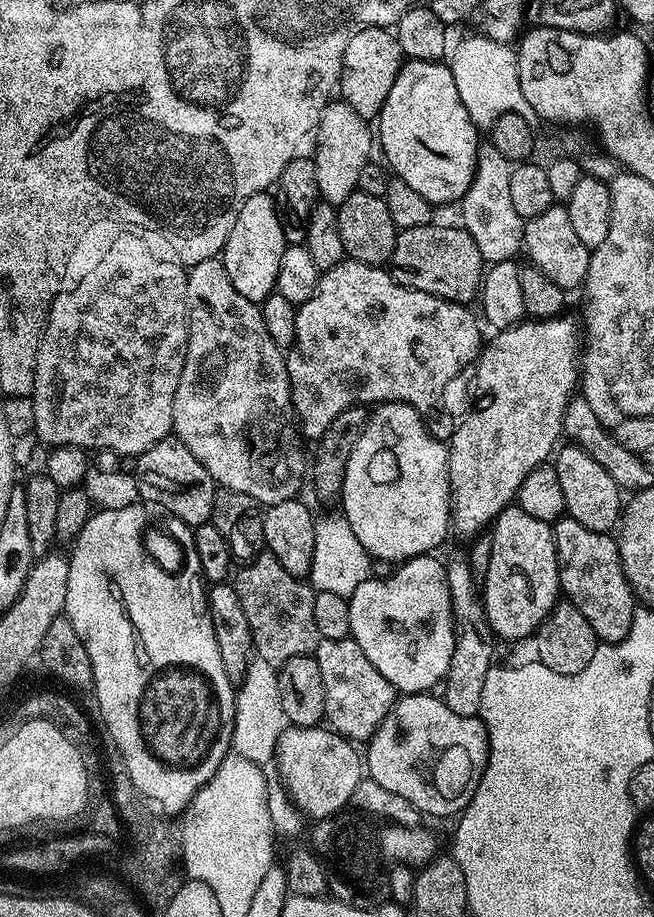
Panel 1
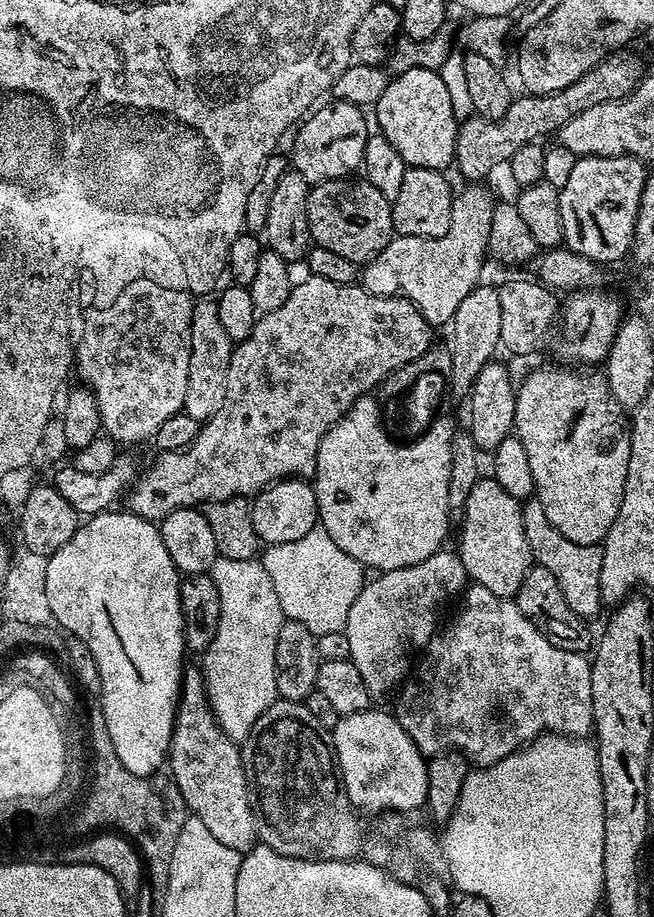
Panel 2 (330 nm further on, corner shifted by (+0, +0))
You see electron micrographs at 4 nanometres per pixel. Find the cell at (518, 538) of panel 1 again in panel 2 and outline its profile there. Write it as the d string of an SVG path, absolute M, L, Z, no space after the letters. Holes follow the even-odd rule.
M493 478L480 479L470 490L462 509L464 521L460 524L460 548L458 547L460 561L467 579L471 583L486 586L486 590L490 590L490 594L495 596L515 597L518 586L522 586L522 582L526 580L534 564L531 546L526 538L526 530L523 529L521 509L521 501L511 497Z

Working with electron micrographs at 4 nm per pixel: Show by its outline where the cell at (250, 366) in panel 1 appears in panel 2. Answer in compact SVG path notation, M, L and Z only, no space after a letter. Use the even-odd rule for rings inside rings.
M212 298L197 299L193 306L192 325L190 326L192 335L190 378L186 386L186 402L183 412L190 418L201 422L208 420L218 410L218 406L222 406L224 379L234 347L233 340L227 336L219 321L216 303L217 301Z

